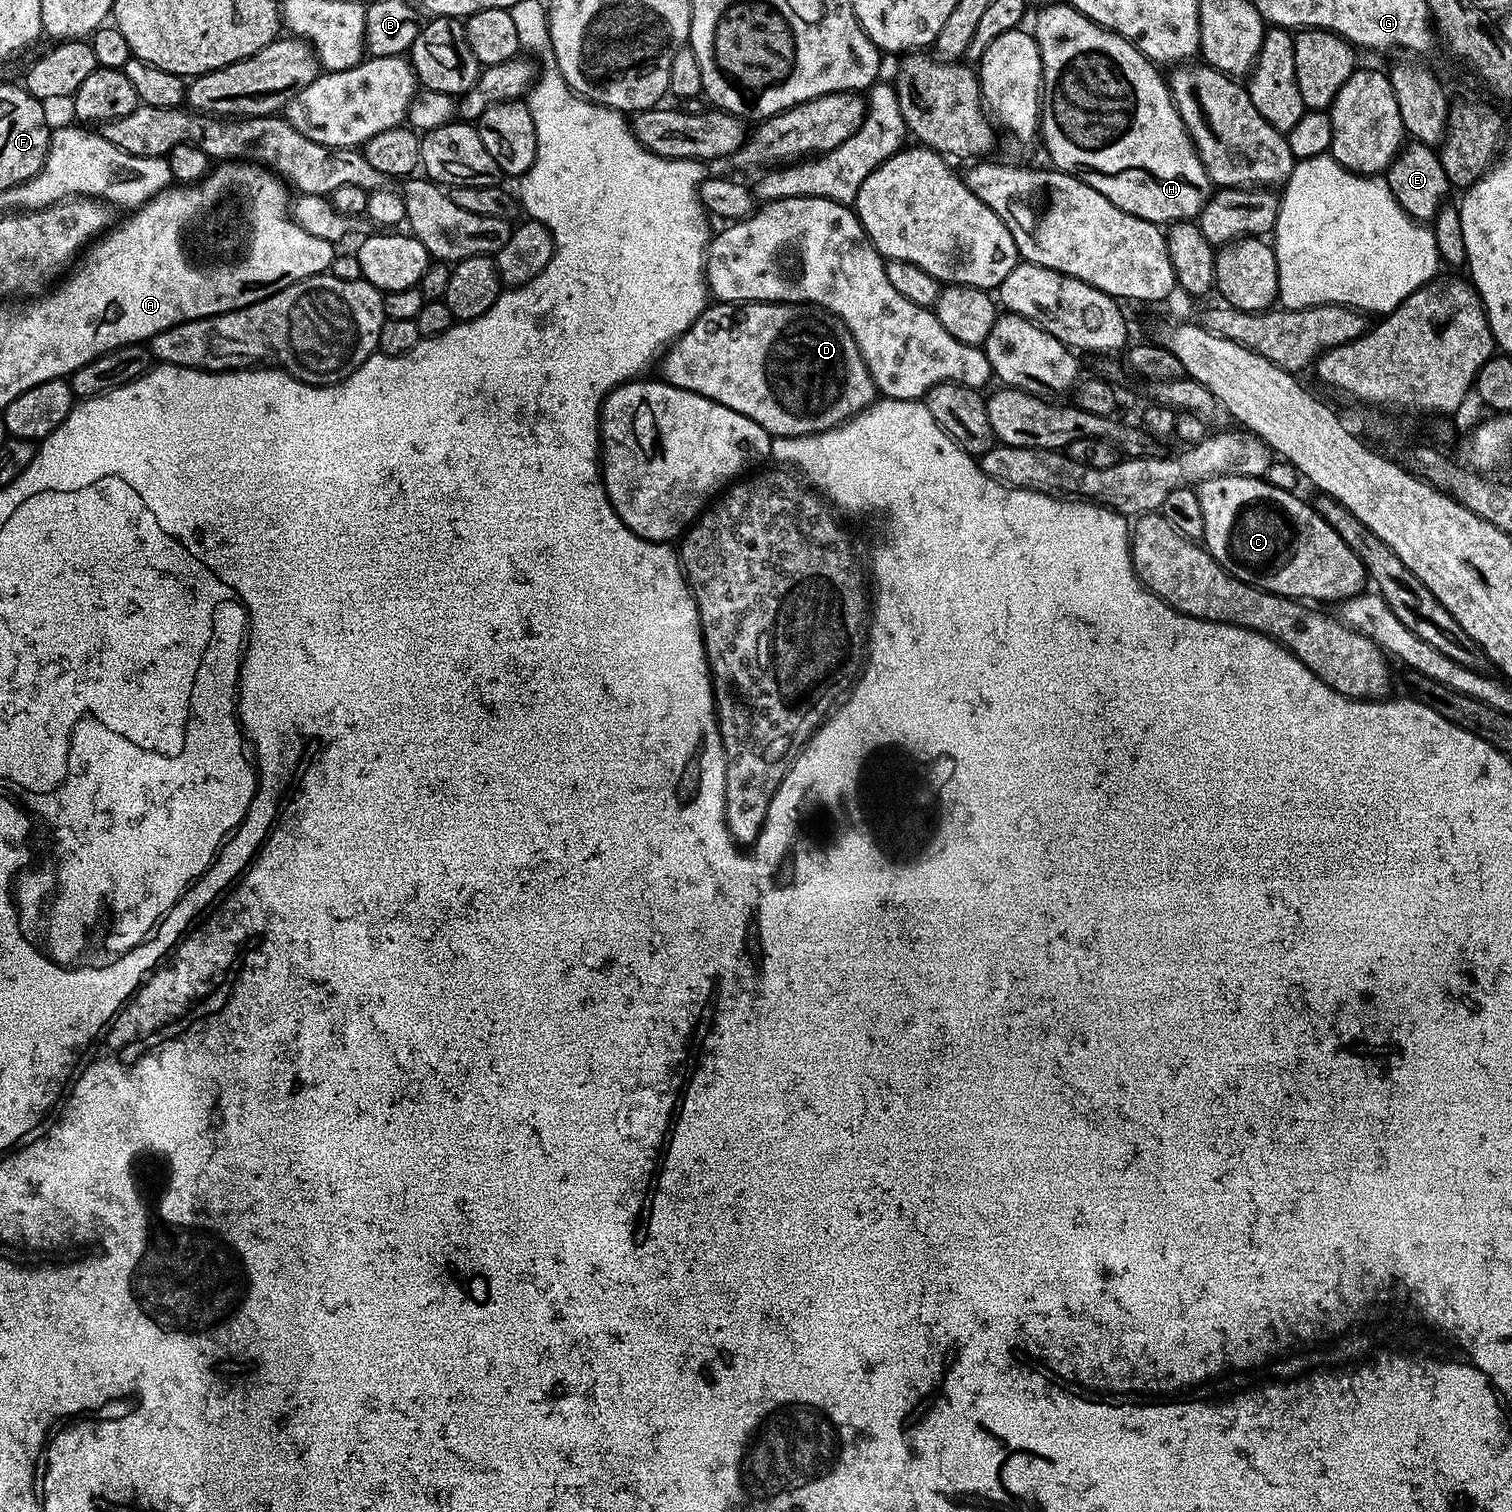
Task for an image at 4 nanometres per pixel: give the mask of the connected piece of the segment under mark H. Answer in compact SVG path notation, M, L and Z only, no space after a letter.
M1050 2L1035 14L1037 16L1034 35L1042 58L1042 78L1044 79L1038 136L1041 141L1044 139L1044 148L1048 151L1049 158L1052 159L1051 167L1057 172L1076 176L1082 182L1086 182L1086 186L1098 190L1098 194L1110 198L1110 202L1114 202L1114 206L1118 206L1118 210L1126 210L1126 214L1134 214L1151 224L1171 226L1180 220L1195 221L1199 217L1200 211L1206 206L1209 196L1212 195L1214 185L1211 178L1208 177L1208 171L1205 170L1198 158L1190 134L1176 109L1176 103L1172 101L1172 89L1169 81L1165 77L1164 80L1160 77L1161 69L1152 61L1147 60L1132 41L1094 23L1090 18L1086 18L1086 14L1074 10L1067 2L1060 2L1060 4Z

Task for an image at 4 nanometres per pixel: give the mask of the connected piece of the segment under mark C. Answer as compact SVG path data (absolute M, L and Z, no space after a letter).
M1211 476L1200 481L1195 491L1205 523L1203 547L1234 578L1246 582L1251 588L1308 602L1320 600L1340 604L1365 591L1368 575L1360 556L1350 550L1338 532L1317 514L1315 507L1306 504L1298 498L1299 495L1278 490L1278 486L1270 486L1270 482L1259 476Z

